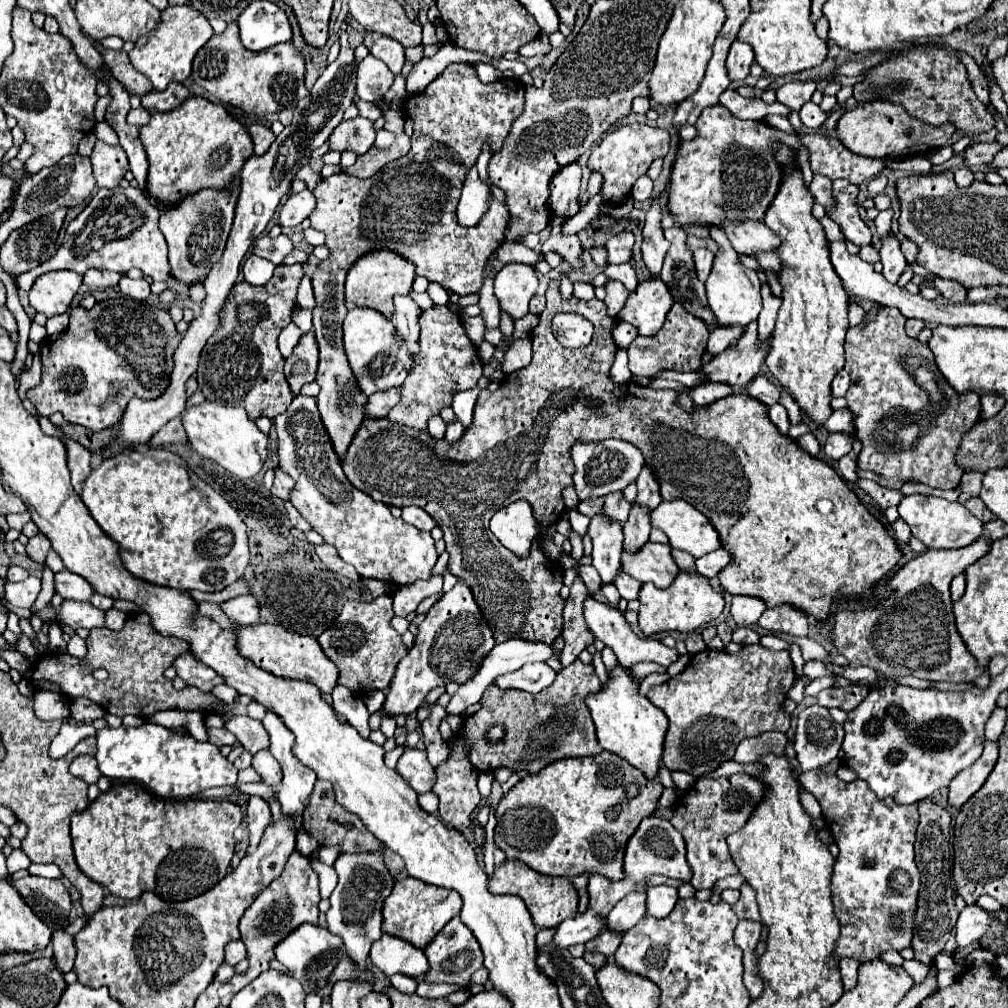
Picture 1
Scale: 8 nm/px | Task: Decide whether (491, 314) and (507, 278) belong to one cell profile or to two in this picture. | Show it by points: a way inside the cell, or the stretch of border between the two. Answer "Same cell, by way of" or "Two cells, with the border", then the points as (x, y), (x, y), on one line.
Two cells, with the border (501, 312), (500, 305), (498, 305), (498, 299), (494, 297), (494, 279), (496, 275), (502, 270), (502, 267)

